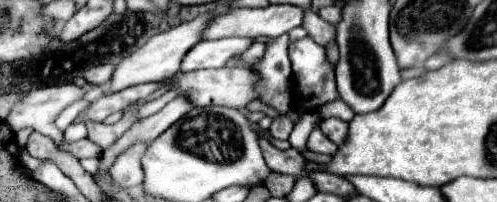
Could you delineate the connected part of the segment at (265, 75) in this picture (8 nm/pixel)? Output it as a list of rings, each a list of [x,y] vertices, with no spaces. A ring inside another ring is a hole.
[[[283,34],[279,38],[273,38],[267,42],[265,56],[257,68],[249,68],[247,64],[241,64],[241,56],[231,58],[225,66],[241,66],[259,76],[255,84],[257,98],[275,108],[281,114],[287,114],[291,110],[291,94],[289,94],[289,80],[291,80],[291,62],[287,56],[287,46],[289,46],[289,36]]]

